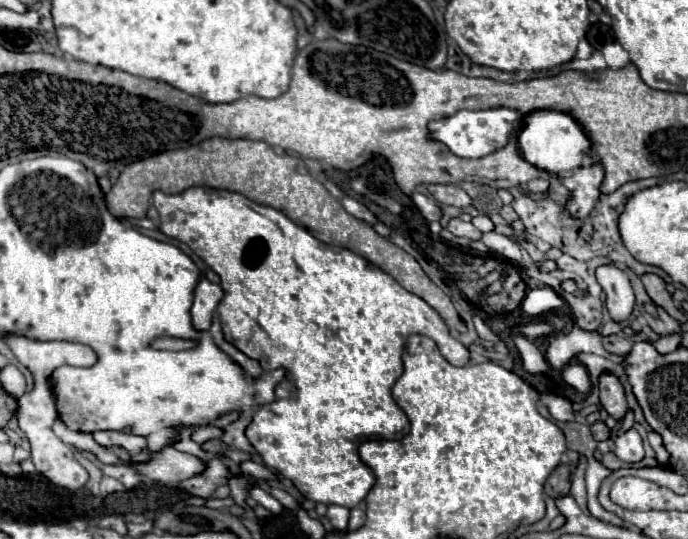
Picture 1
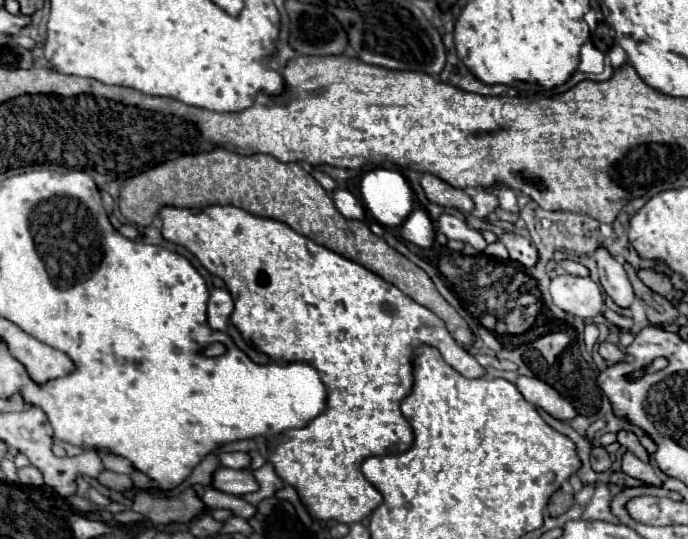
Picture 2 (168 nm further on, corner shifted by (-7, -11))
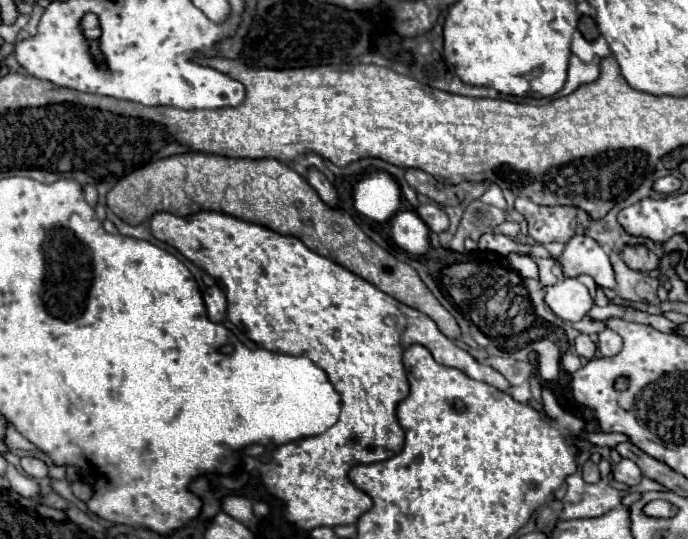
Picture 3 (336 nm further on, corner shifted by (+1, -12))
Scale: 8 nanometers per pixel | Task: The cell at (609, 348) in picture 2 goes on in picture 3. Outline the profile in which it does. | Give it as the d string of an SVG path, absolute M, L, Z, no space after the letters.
M581 334L577 340L575 340L575 350L579 356L585 356L585 358L595 358L595 352L597 352L597 346L591 342L589 336Z

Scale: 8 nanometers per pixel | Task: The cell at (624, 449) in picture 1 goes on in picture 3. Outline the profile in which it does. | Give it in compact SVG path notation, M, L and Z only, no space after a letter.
M623 458L615 466L613 476L615 476L617 482L623 482L627 486L637 486L641 482L641 470L639 470L639 466L633 460L627 460L627 458Z

